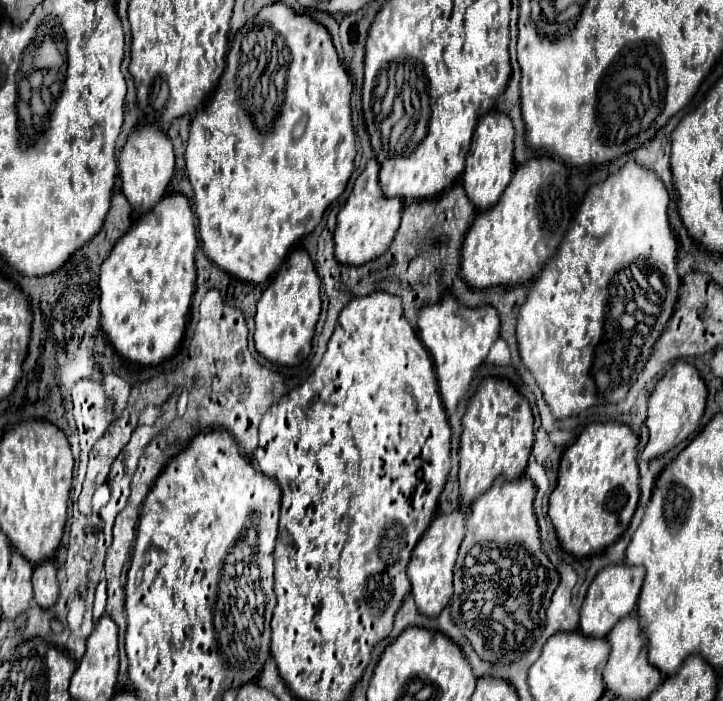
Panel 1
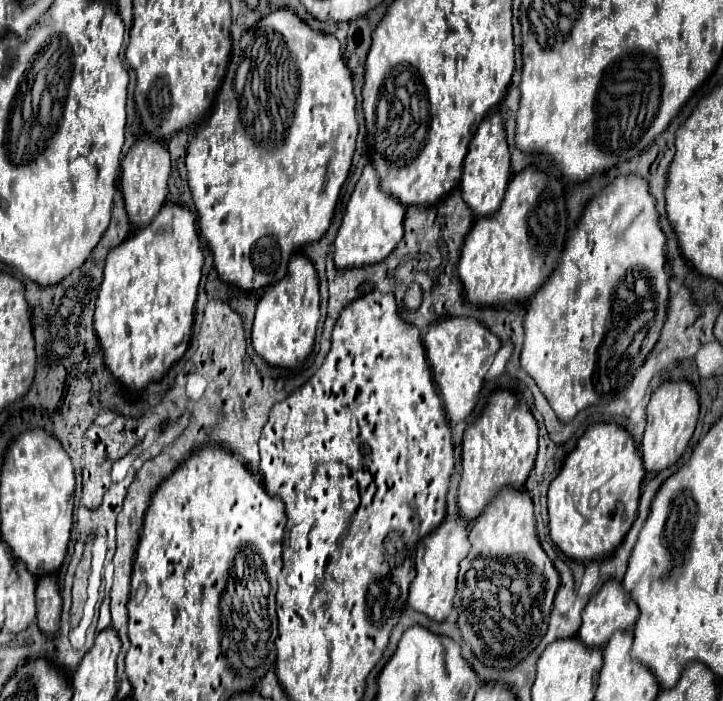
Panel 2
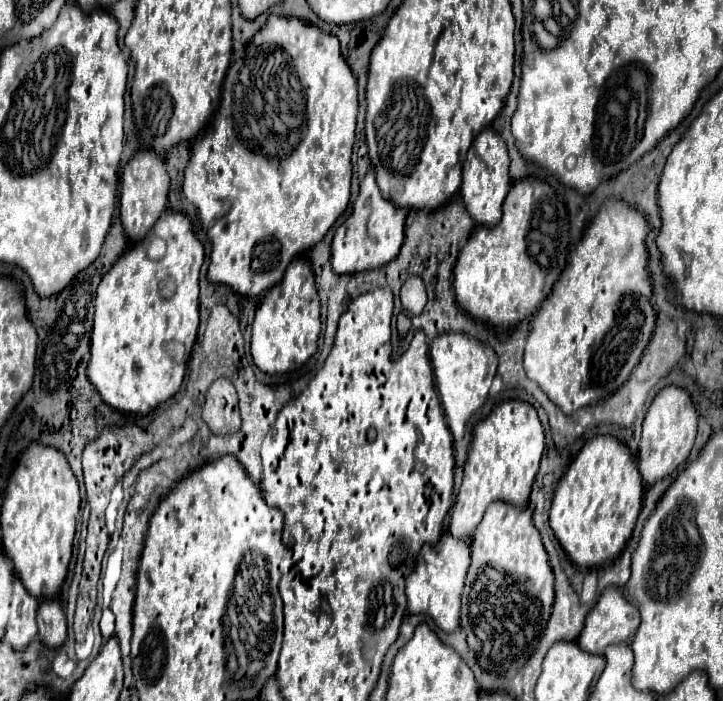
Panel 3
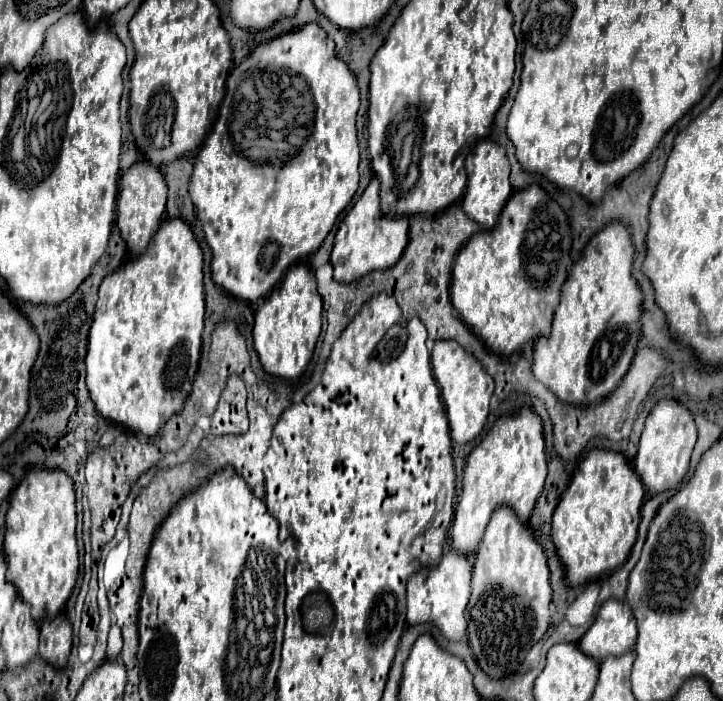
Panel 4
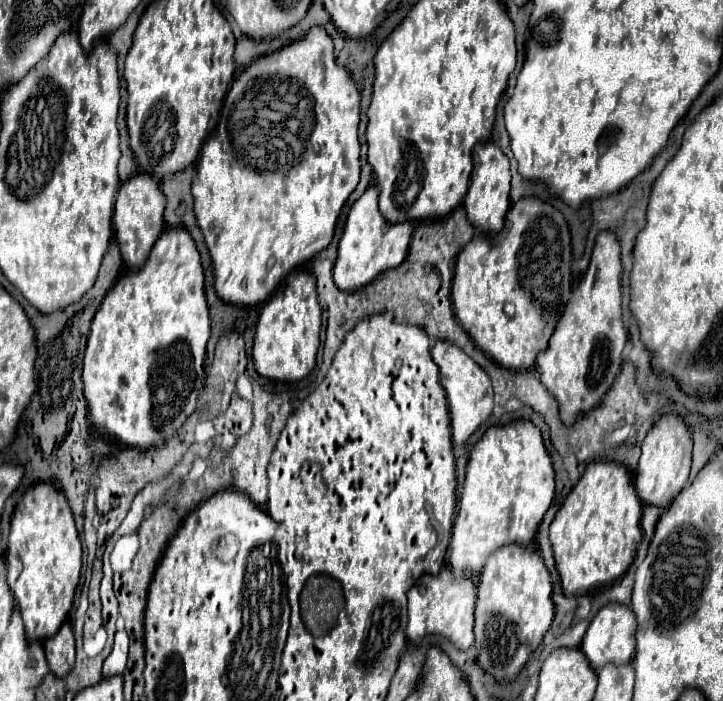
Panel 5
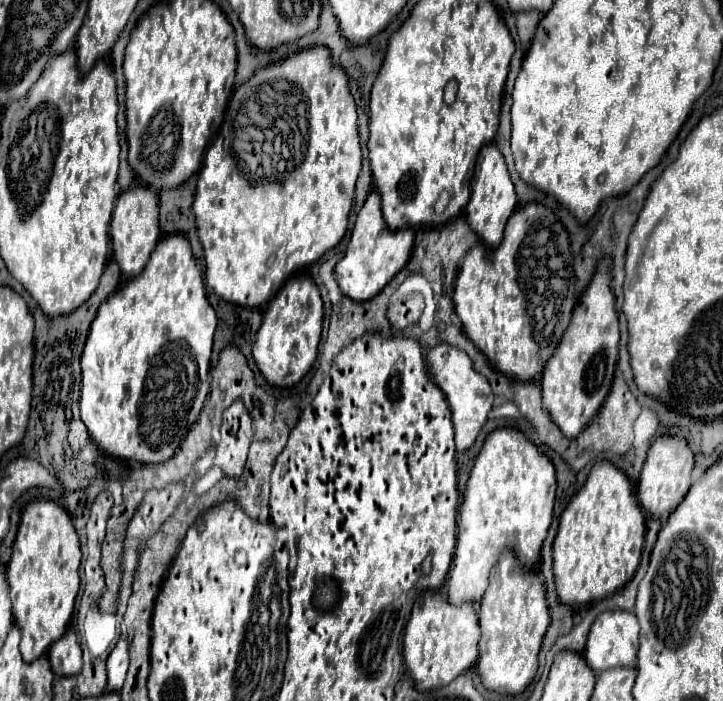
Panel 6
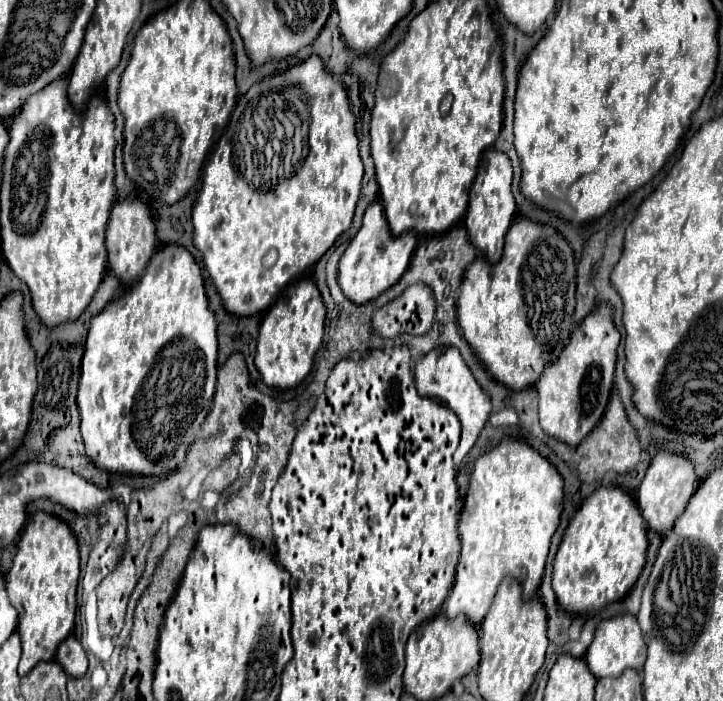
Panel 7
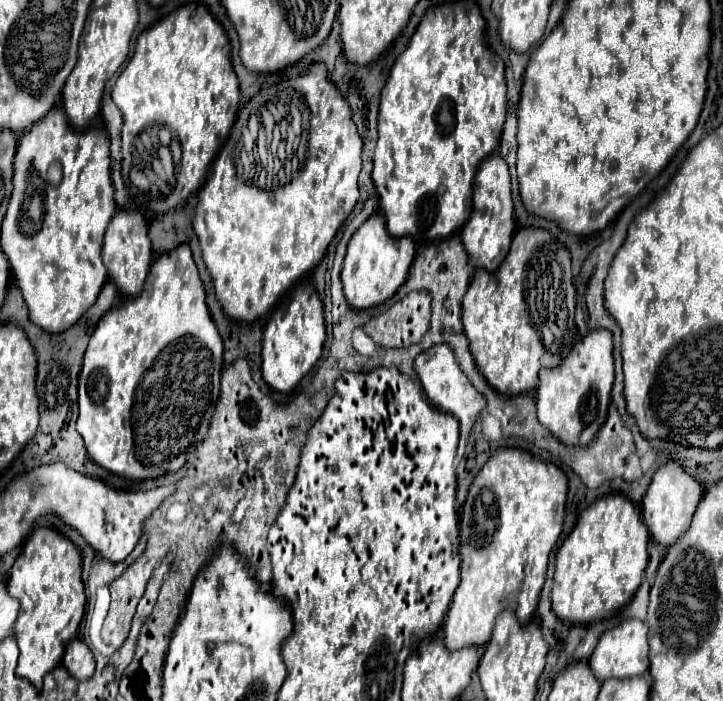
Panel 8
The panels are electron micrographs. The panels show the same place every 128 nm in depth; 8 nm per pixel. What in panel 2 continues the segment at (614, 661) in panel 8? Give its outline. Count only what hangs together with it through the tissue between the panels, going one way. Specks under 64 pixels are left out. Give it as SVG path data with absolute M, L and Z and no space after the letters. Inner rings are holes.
M608 580L586 604L578 638L588 648L604 648L616 630L632 630L636 620L638 606L622 590L622 582Z

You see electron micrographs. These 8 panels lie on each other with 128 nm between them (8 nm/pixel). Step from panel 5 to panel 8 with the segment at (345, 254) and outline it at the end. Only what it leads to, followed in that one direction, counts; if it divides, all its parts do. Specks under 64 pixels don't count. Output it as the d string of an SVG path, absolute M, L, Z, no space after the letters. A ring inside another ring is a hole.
M380 214L370 216L352 236L342 268L344 296L350 308L364 310L378 306L392 298L396 290L406 282L408 268L414 260L414 240L412 238L392 238L382 222Z

